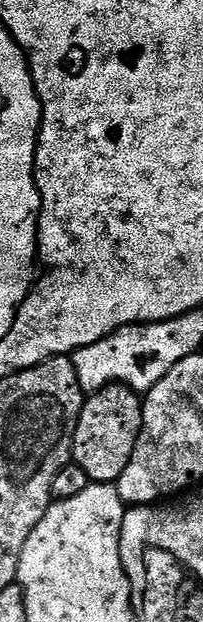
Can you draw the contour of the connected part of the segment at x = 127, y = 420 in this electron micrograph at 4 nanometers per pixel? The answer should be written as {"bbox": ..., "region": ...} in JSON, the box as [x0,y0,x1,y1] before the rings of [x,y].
{"bbox":[71,385,143,484],"region":[[[122,385],[102,387],[100,391],[86,396],[83,408],[75,421],[71,437],[71,453],[73,463],[76,463],[88,476],[92,483],[118,484],[125,465],[129,463],[129,457],[135,448],[135,442],[139,436],[139,426],[143,424],[143,408],[141,399],[136,392]]]}

